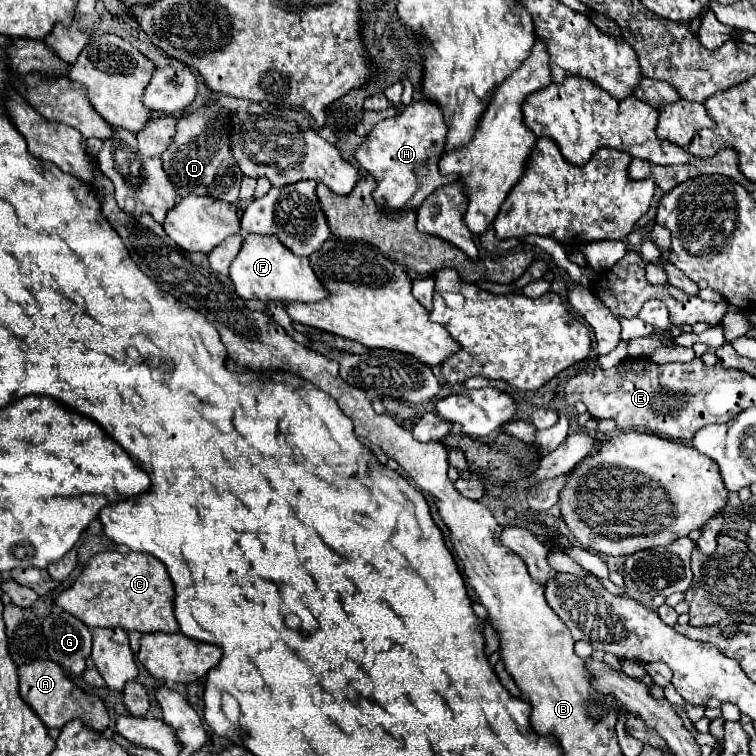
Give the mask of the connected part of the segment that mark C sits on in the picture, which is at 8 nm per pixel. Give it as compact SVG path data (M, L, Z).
M101 552L91 558L75 584L57 596L55 604L81 618L89 628L121 626L127 632L177 632L173 596L173 582L155 556L145 552Z

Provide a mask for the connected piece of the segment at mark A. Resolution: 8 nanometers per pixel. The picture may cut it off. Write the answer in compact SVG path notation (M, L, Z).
M33 660L29 664L23 664L19 668L19 686L21 686L21 698L37 712L37 716L43 720L47 728L63 728L69 720L81 718L93 730L103 732L111 722L103 700L99 696L91 696L81 688L77 688L65 674L65 670L53 660Z

